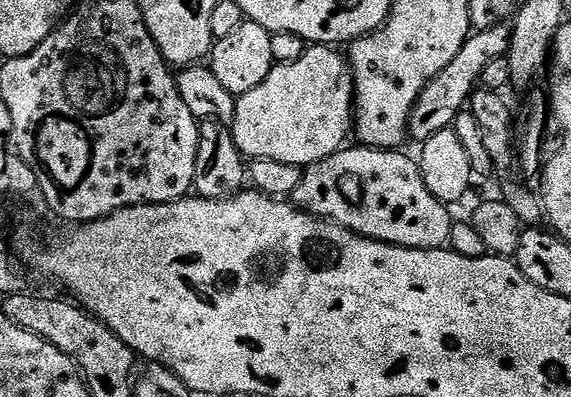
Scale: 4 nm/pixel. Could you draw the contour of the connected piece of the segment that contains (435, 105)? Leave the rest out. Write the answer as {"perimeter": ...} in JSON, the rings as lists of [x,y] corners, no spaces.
{"perimeter":[[[509,23],[496,26],[487,32],[474,32],[466,39],[464,46],[460,46],[460,54],[424,86],[420,98],[412,106],[410,115],[410,127],[408,129],[409,139],[421,142],[432,138],[432,134],[440,134],[440,130],[451,127],[454,119],[469,105],[470,96],[475,88],[479,87],[484,69],[488,62],[496,62],[496,58],[505,56],[510,51],[510,30]]]}

